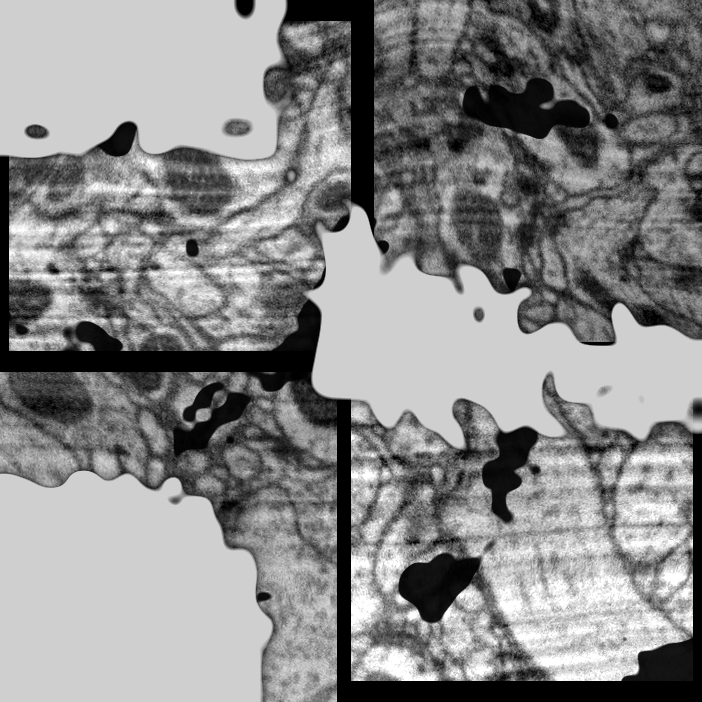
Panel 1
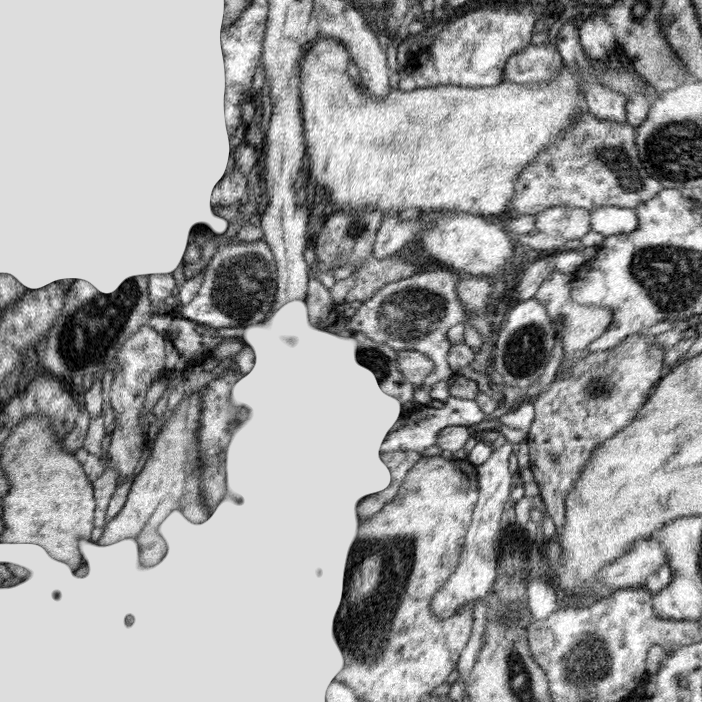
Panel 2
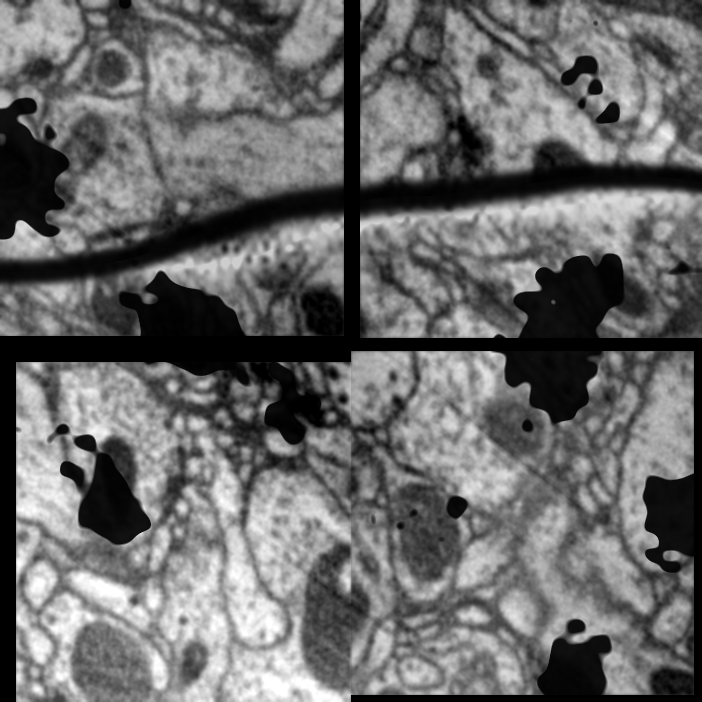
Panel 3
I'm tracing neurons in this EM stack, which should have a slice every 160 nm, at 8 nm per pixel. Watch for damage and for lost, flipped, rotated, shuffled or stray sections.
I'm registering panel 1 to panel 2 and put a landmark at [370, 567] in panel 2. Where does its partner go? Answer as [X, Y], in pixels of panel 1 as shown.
[313, 589]

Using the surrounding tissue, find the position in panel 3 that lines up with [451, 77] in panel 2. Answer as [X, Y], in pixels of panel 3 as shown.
[231, 97]

